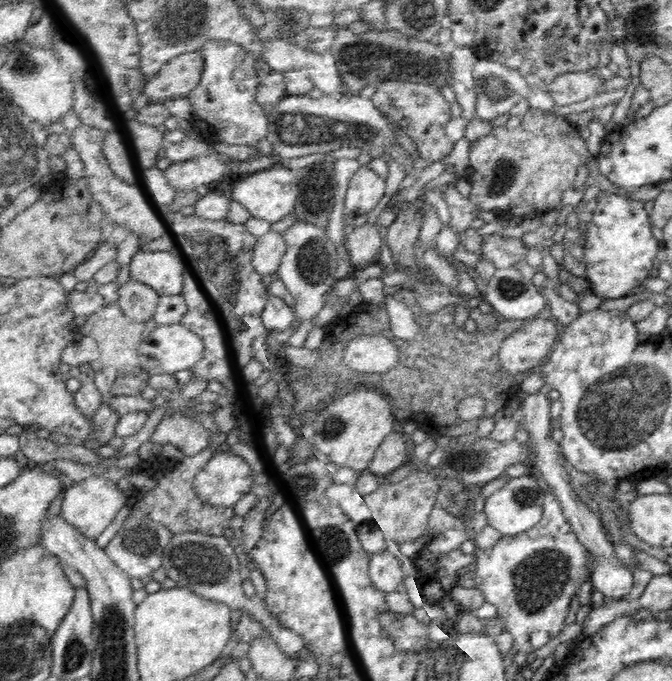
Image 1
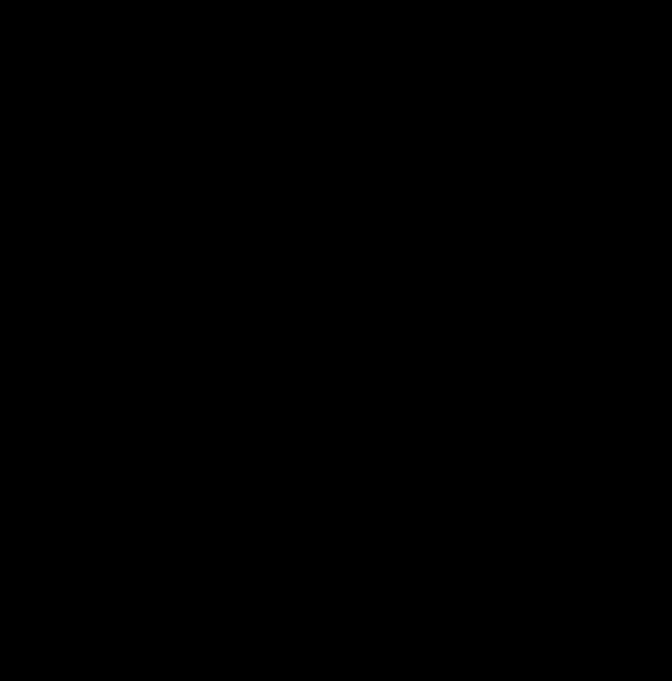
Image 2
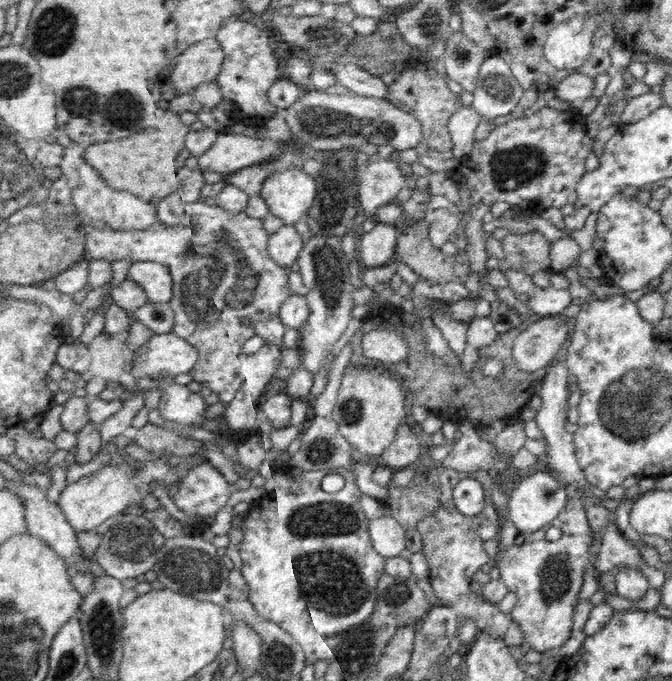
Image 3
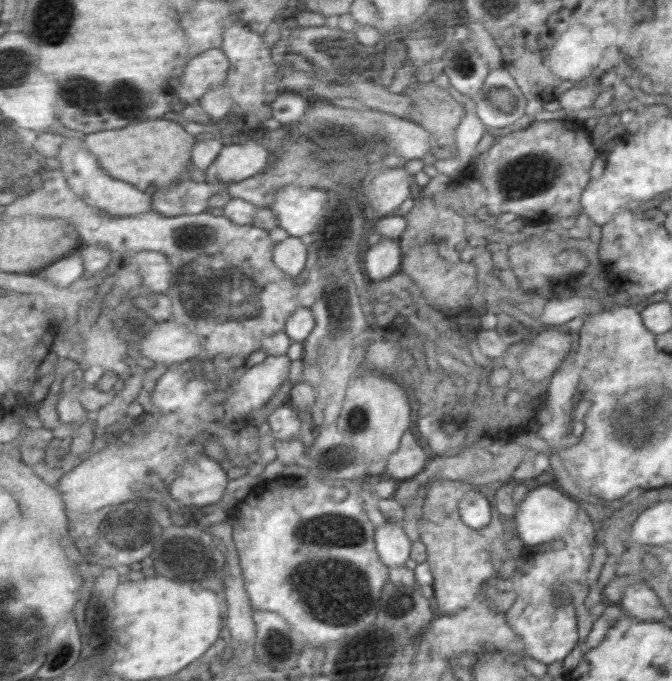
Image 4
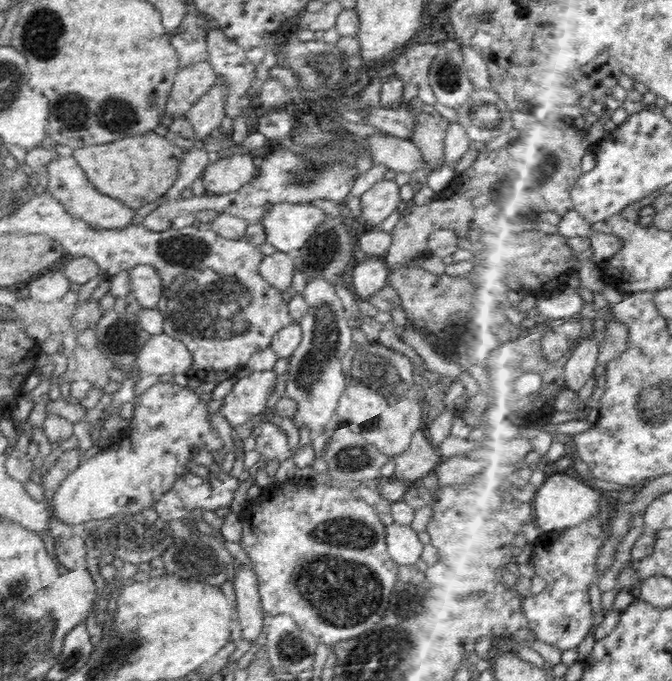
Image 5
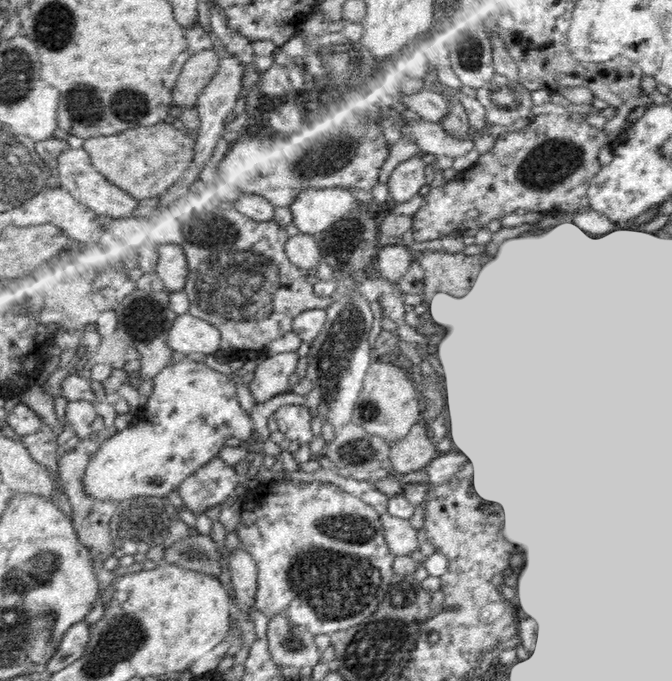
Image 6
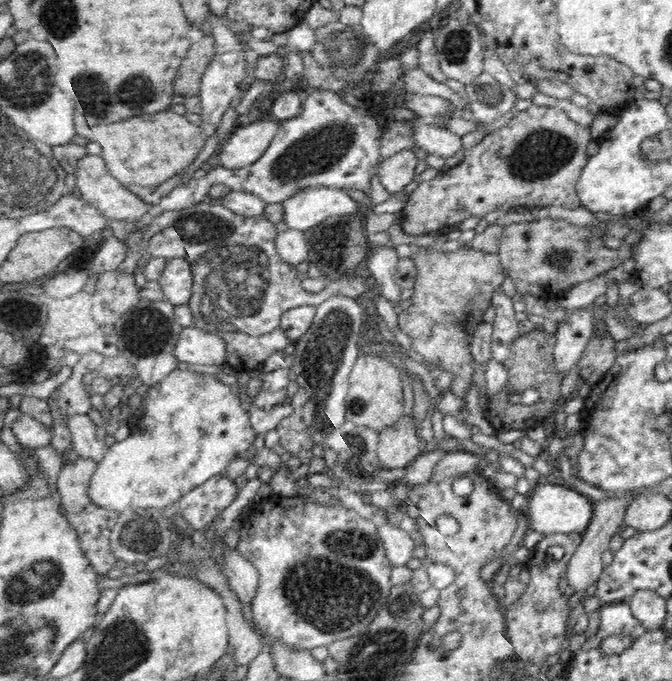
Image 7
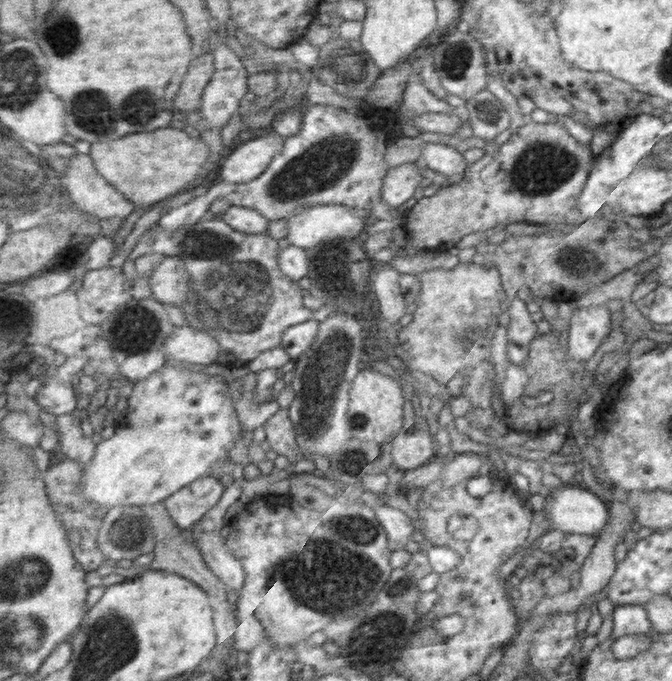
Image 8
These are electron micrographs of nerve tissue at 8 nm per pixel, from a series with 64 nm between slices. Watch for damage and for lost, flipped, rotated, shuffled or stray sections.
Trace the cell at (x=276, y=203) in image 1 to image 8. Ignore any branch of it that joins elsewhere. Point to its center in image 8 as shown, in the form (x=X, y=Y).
(x=310, y=229)

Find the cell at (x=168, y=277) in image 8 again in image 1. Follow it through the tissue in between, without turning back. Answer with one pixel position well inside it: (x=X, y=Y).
(x=160, y=269)

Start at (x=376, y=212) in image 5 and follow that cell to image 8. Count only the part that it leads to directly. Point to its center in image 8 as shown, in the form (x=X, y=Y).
(x=402, y=182)

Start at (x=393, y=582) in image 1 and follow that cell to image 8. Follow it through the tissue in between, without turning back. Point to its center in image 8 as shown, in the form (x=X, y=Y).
(x=399, y=524)

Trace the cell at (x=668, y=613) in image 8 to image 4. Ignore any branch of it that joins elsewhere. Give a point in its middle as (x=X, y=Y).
(x=639, y=601)

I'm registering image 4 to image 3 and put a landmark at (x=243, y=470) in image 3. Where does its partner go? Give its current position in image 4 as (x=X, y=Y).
(x=238, y=459)

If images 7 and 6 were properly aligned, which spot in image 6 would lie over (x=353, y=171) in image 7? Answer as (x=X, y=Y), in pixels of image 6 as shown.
(x=367, y=176)

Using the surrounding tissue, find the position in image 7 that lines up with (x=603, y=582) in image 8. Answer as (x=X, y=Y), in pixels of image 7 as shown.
(x=589, y=581)

